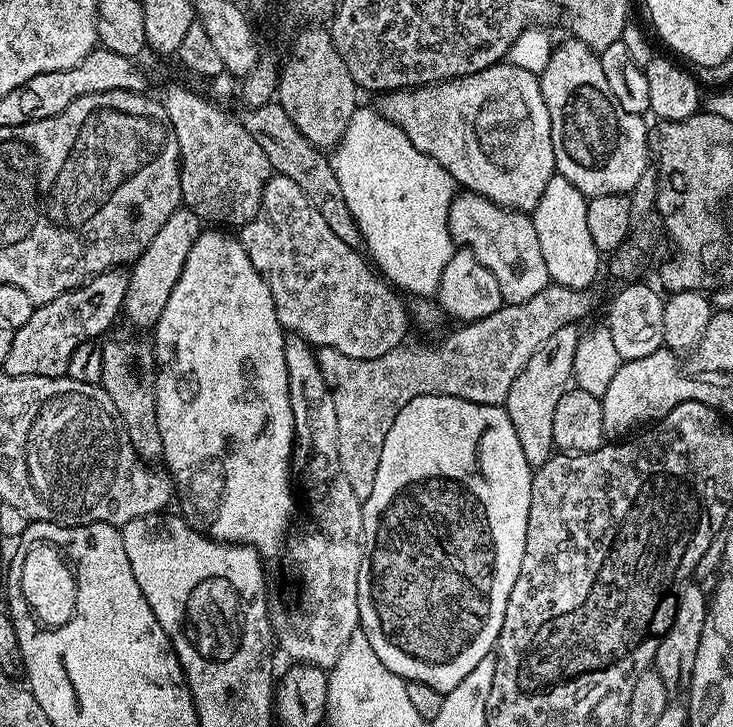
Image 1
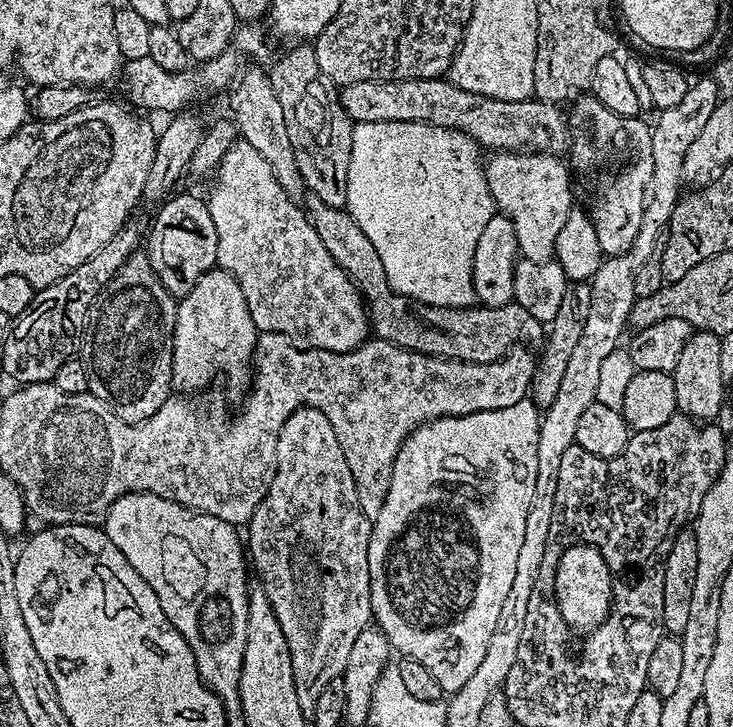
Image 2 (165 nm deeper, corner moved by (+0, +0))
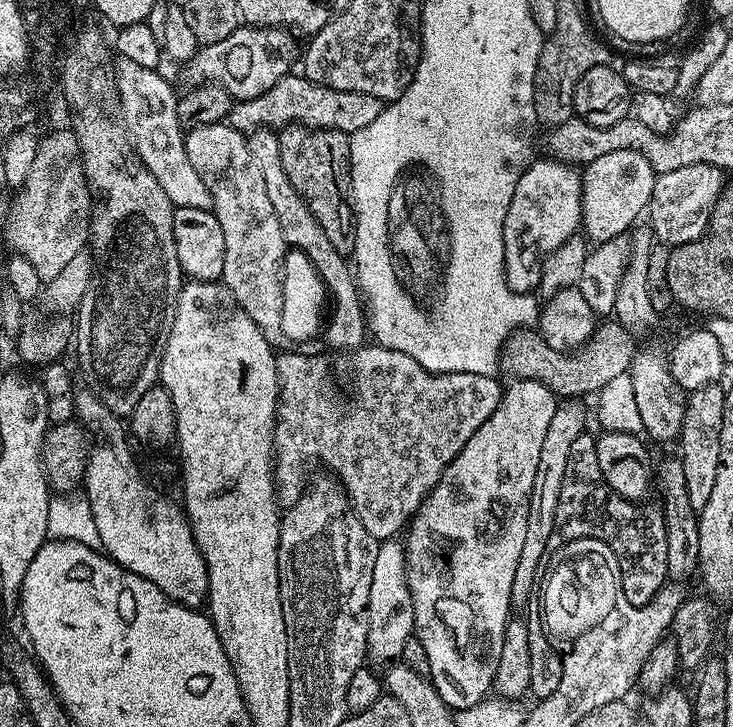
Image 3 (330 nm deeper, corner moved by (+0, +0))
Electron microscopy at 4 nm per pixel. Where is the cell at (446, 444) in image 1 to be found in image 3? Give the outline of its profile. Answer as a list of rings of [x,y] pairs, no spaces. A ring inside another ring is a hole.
[[[512,380],[511,383],[503,389],[502,399],[498,410],[494,410],[494,414],[490,414],[490,418],[486,418],[486,422],[482,422],[482,426],[478,426],[478,430],[474,430],[474,438],[470,438],[470,442],[466,442],[466,446],[462,446],[462,450],[454,457],[446,466],[446,470],[442,474],[442,478],[430,490],[430,494],[424,499],[420,509],[416,511],[415,516],[412,517],[407,529],[406,537],[403,541],[404,557],[406,558],[406,570],[408,571],[408,585],[410,586],[410,594],[414,598],[414,622],[416,623],[416,631],[414,633],[415,639],[422,642],[423,648],[426,650],[426,658],[430,658],[430,679],[433,686],[438,690],[438,694],[442,698],[442,702],[446,702],[449,708],[459,710],[461,708],[469,708],[474,706],[480,700],[485,699],[493,691],[492,683],[494,682],[494,670],[498,670],[498,654],[502,654],[502,638],[506,634],[506,626],[510,619],[510,613],[513,611],[512,607],[512,587],[514,586],[514,570],[518,570],[518,558],[522,555],[522,545],[526,539],[526,518],[530,518],[530,494],[534,490],[534,474],[538,474],[538,458],[542,455],[542,441],[546,439],[546,430],[550,427],[550,418],[554,418],[554,410],[558,403],[558,397],[548,389],[545,384],[537,380]]]

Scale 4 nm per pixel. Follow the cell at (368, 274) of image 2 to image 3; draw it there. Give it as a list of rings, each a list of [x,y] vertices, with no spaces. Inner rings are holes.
[[[604,322],[593,332],[592,337],[574,352],[559,352],[558,350],[550,350],[550,346],[546,346],[544,337],[536,330],[521,330],[512,333],[508,337],[504,347],[500,349],[500,367],[501,373],[505,372],[508,378],[512,380],[537,380],[542,382],[550,389],[558,398],[585,398],[598,394],[602,390],[602,386],[606,386],[606,382],[625,375],[628,367],[632,365],[632,358],[638,347],[637,341],[632,341],[633,333],[625,328],[619,322]]]

